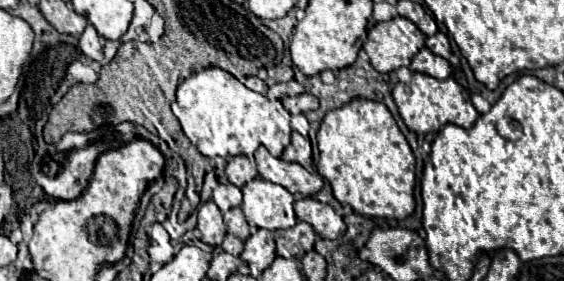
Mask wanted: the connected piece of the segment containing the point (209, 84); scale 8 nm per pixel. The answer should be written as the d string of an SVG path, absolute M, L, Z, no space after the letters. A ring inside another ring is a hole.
M204 68L190 78L186 78L178 86L178 106L180 110L176 112L176 118L182 124L184 134L188 140L208 158L214 156L238 156L244 154L252 160L252 154L256 152L258 146L266 146L272 156L280 156L282 150L290 144L290 113L280 104L280 100L270 100L265 95L258 94L250 88L246 88L242 82L238 82L230 72L224 72L222 68Z

